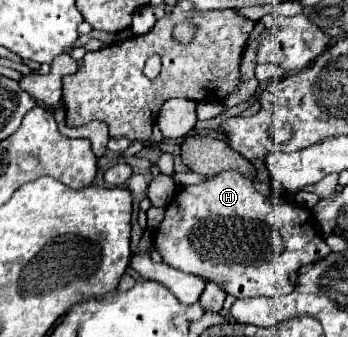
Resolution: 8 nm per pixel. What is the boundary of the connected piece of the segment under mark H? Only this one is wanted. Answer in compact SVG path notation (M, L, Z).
M220 172L212 180L198 186L184 186L170 206L156 230L154 248L162 260L182 272L196 274L206 282L216 282L226 294L234 298L254 296L282 296L290 294L298 286L298 270L306 264L318 262L330 254L328 244L318 236L312 212L300 208L296 200L288 198L264 198L254 190L252 182L236 172Z

